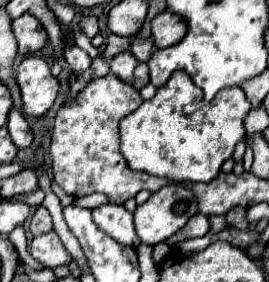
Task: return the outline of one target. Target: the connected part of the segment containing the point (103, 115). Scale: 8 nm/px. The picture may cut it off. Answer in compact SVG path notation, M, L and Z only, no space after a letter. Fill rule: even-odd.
M107 74L103 78L93 78L71 108L61 108L57 112L49 154L53 160L53 180L57 180L67 194L87 196L103 192L109 202L123 204L125 200L135 198L139 190L157 192L169 184L167 178L133 172L119 150L119 122L141 104L143 98L137 88L121 82L115 74Z

